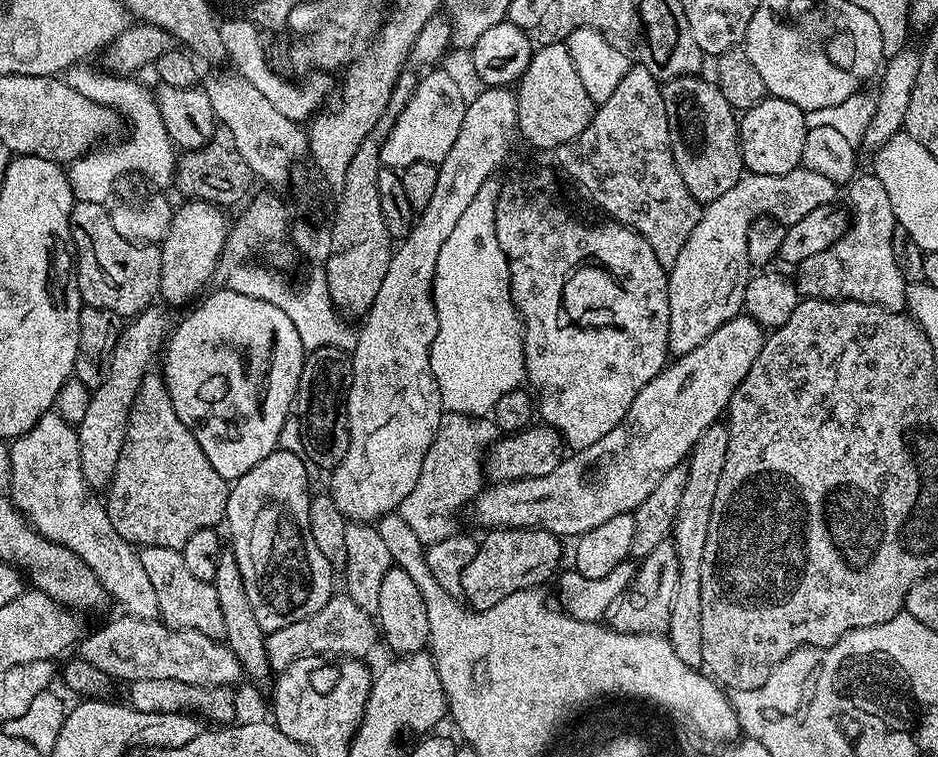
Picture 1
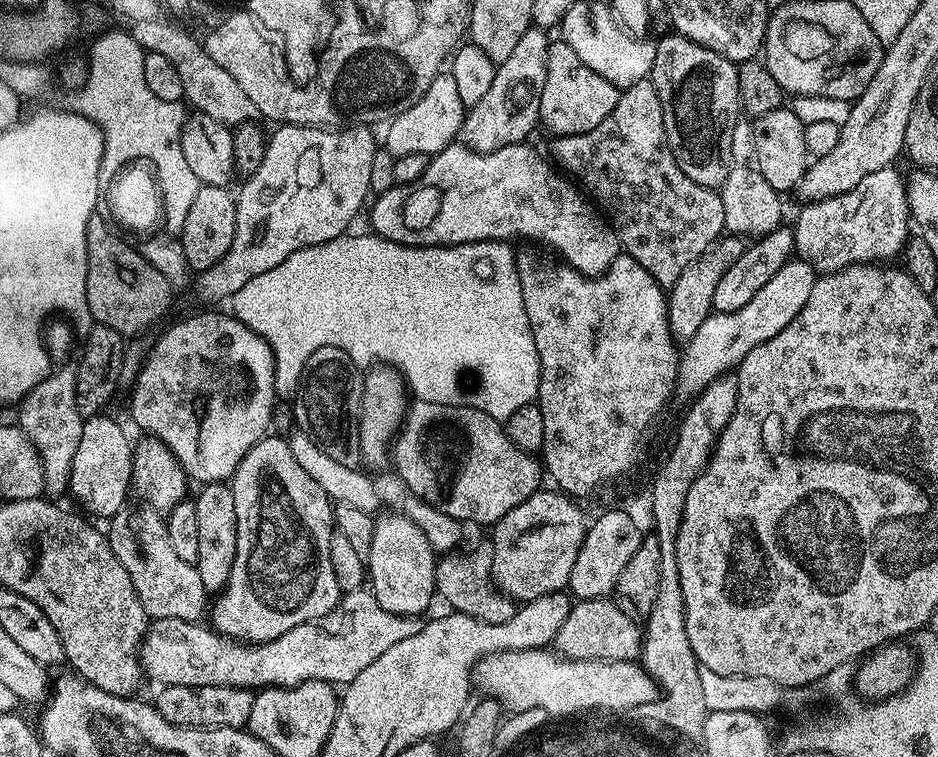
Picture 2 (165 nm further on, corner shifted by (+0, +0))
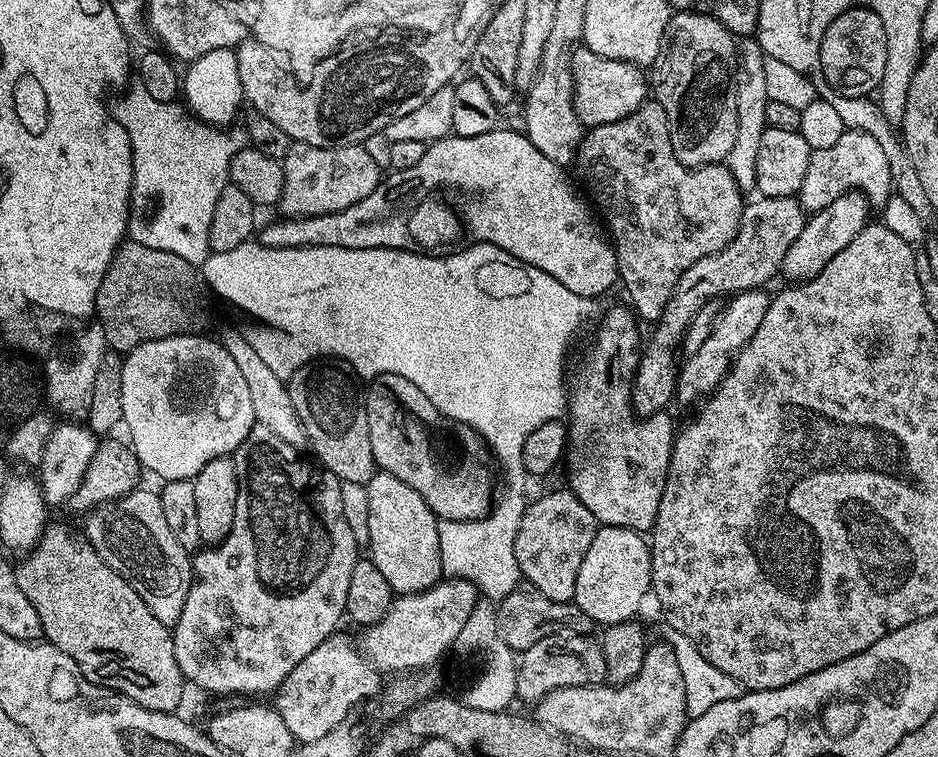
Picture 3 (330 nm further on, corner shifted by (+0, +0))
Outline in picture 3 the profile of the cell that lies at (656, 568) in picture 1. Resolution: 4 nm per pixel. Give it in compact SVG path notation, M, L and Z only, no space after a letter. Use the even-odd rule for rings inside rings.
M553 634L544 636L534 646L519 653L516 665L516 694L522 701L535 702L547 692L570 686L603 684L606 680L606 660L599 643L588 636Z

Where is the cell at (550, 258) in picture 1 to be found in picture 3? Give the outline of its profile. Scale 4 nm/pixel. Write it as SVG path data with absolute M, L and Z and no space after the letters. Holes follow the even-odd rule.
M631 307L616 308L596 328L596 337L588 353L580 360L580 369L571 373L568 389L567 426L570 447L566 452L570 490L594 514L597 525L622 526L641 534L651 533L658 518L658 502L662 502L662 490L666 486L668 467L672 457L672 442L677 429L667 411L653 416L634 418L632 411L632 380L642 351L641 325Z

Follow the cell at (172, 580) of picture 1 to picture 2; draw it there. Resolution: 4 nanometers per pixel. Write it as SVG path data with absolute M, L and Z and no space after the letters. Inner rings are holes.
M128 506L113 516L109 528L106 528L106 535L118 562L126 566L126 574L130 574L130 582L134 582L134 590L144 611L152 620L178 618L199 621L203 612L205 615L210 596L202 586L196 565L185 562L175 552L170 543L168 525L161 513L147 506L136 507L140 508Z

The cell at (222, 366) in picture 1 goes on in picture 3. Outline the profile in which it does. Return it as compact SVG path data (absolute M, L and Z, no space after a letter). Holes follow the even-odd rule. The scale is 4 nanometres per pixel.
M189 334L186 336L171 336L170 338L158 338L150 342L142 342L142 346L135 348L133 352L127 353L122 360L122 414L124 415L122 424L128 427L127 439L130 441L132 451L136 453L140 461L141 469L153 472L160 476L161 481L165 480L191 480L200 473L202 466L219 456L232 456L242 446L242 442L250 434L250 430L255 428L257 421L254 414L253 400L250 399L249 387L242 378L242 373L238 370L237 363L231 358L230 354L220 343L219 339L204 334Z

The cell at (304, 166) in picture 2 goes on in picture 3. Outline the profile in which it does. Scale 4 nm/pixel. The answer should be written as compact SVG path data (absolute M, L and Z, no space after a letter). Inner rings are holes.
M293 143L282 161L284 185L278 205L285 217L334 214L362 202L366 194L374 194L382 179L382 169L366 154L363 144L347 144L341 148L321 148Z

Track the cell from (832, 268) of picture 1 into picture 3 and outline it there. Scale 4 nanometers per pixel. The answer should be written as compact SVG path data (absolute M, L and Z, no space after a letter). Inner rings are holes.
M845 130L834 146L813 152L810 166L806 166L806 178L802 178L798 199L805 213L811 214L830 206L834 198L853 190L864 193L872 206L886 203L888 195L892 196L894 192L890 163L881 143L864 131Z

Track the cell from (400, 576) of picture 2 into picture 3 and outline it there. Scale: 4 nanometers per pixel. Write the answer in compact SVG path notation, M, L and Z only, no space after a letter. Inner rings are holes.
M377 470L370 478L370 542L367 555L378 566L378 571L390 582L393 593L409 596L433 588L442 579L438 526L440 520L432 513L430 506L406 482L394 474Z

